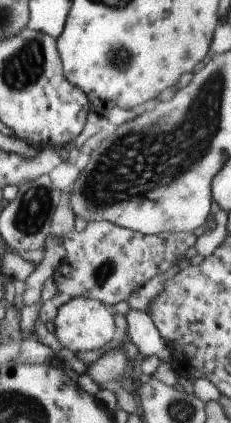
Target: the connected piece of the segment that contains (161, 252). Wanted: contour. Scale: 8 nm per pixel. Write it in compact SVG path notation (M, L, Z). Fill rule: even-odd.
M93 221L80 232L72 230L63 234L62 246L65 248L66 257L54 271L53 277L58 284L58 293L49 302L41 304L39 319L45 323L55 322L60 308L77 297L87 297L103 302L112 307L113 304L125 302L135 290L145 286L153 276L167 272L175 266L185 251L195 247L198 243L198 233L161 233L160 235L144 235L143 233L120 227L109 221Z

